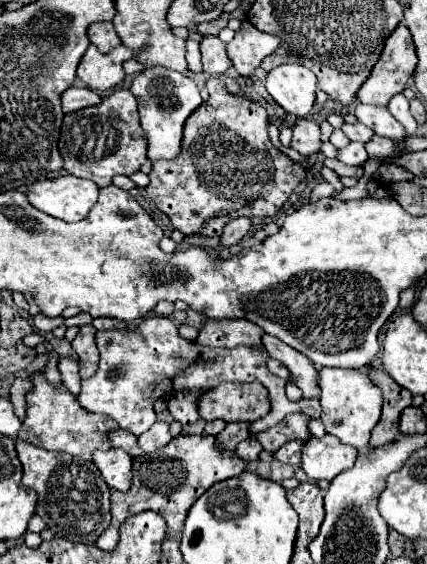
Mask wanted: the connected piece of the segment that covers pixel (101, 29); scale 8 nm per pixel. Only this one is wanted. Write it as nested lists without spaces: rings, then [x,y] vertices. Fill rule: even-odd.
[[[94,22],[88,30],[88,38],[100,52],[108,52],[110,48],[116,48],[122,44],[118,40],[118,34],[114,32],[112,22]]]

